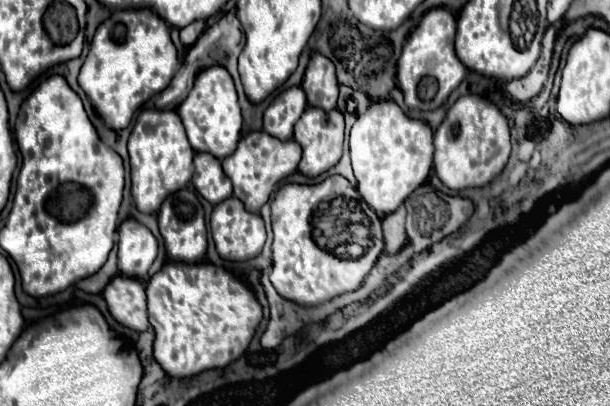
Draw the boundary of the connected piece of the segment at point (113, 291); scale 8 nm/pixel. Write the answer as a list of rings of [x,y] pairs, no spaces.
[[[117,274],[103,290],[103,298],[109,306],[111,316],[137,332],[149,328],[147,306],[145,306],[145,286],[137,278]]]

